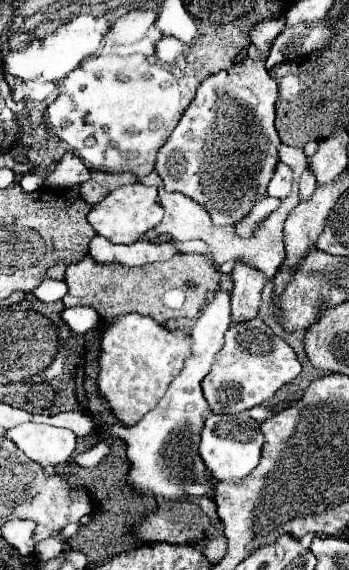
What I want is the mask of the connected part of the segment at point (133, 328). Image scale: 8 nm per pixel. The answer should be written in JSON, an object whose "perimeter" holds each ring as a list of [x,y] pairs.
{"perimeter":[[[123,314],[117,322],[107,322],[101,336],[99,392],[123,424],[135,424],[161,400],[189,354],[191,340],[185,332],[169,330],[147,316]]]}

